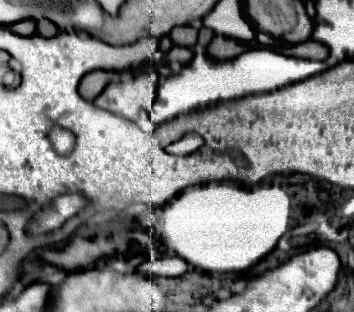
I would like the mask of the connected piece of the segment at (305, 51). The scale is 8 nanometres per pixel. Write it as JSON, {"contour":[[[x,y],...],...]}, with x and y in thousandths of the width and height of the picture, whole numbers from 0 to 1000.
{"contour":[[[876,125],[870,138],[847,138],[847,144],[797,144],[797,170],[802,176],[825,176],[825,183],[847,183],[847,189],[898,189],[915,196],[927,183],[927,151],[915,151],[910,138]]]}

